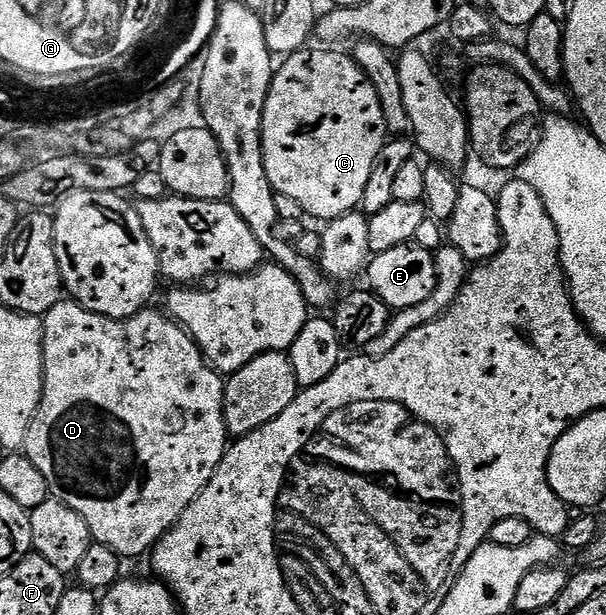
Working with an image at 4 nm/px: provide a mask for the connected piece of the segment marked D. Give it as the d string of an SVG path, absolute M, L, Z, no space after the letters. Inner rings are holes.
M64 298L57 302L57 306L53 306L53 310L49 310L41 317L43 393L22 446L22 451L29 458L29 462L33 462L37 470L41 470L51 496L77 510L77 514L85 518L85 526L89 526L92 541L109 546L109 550L113 550L120 558L143 555L146 557L154 549L156 542L178 522L181 514L185 514L189 502L193 502L193 498L197 498L197 494L205 490L217 466L221 466L221 458L229 447L229 433L223 413L224 377L208 364L203 351L196 346L193 337L180 324L176 324L162 311L159 311L160 313L151 311L141 311L127 320L114 320L108 316L93 314L82 308L75 300Z

